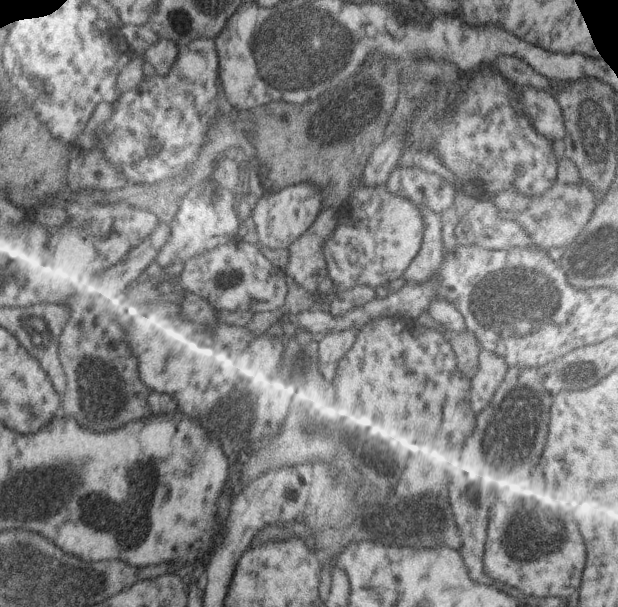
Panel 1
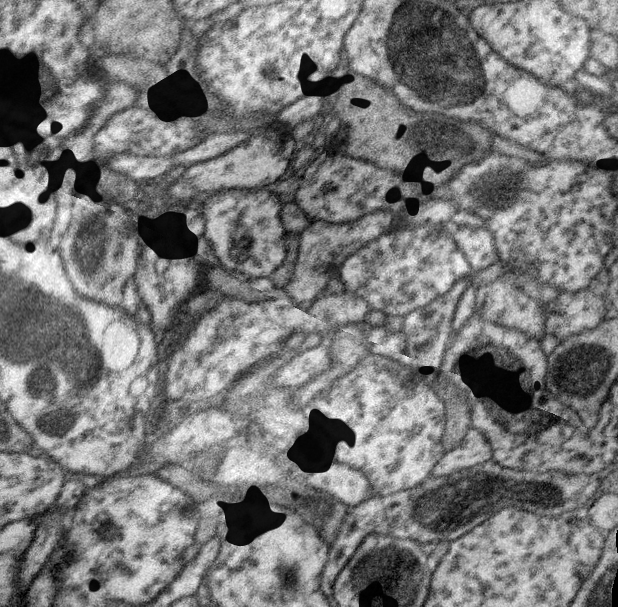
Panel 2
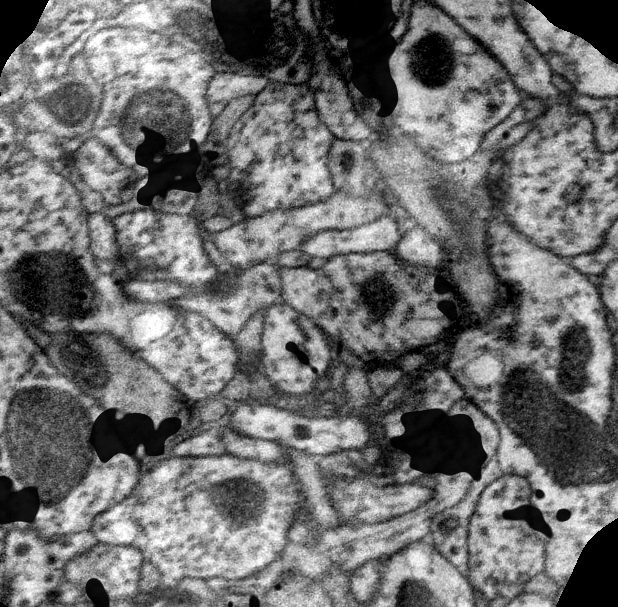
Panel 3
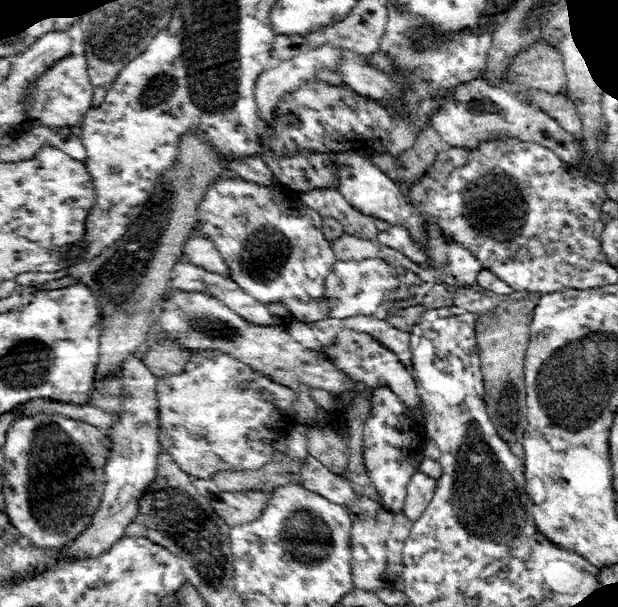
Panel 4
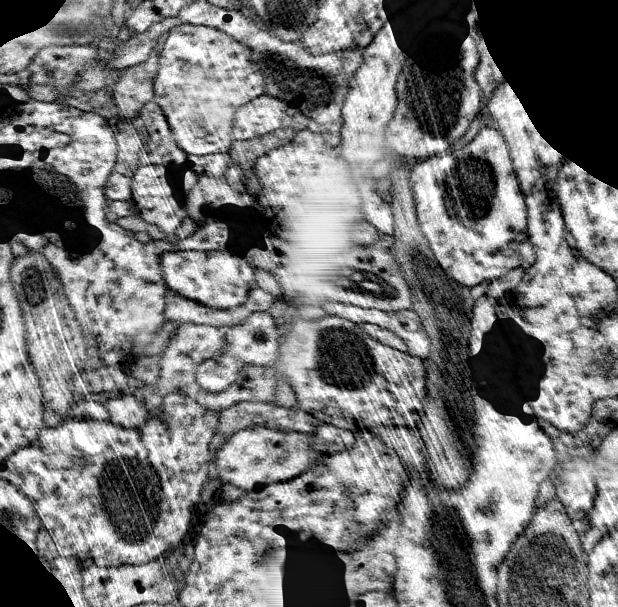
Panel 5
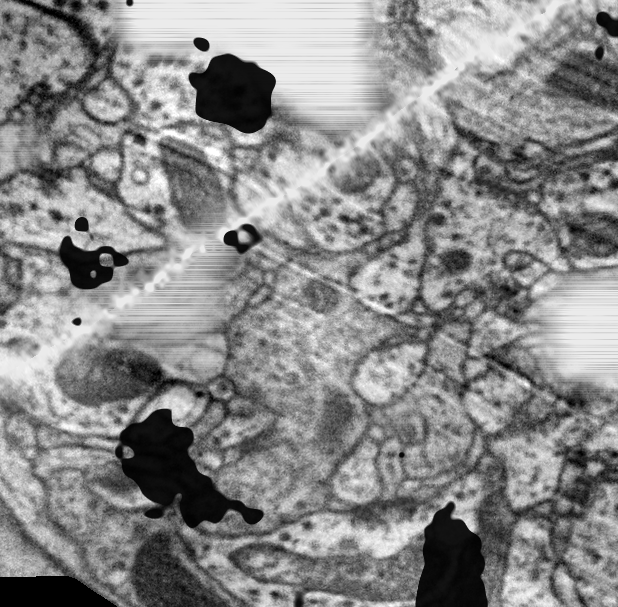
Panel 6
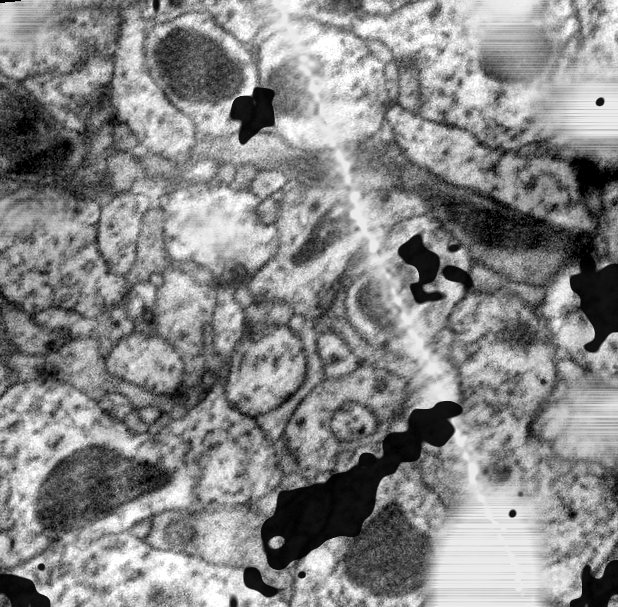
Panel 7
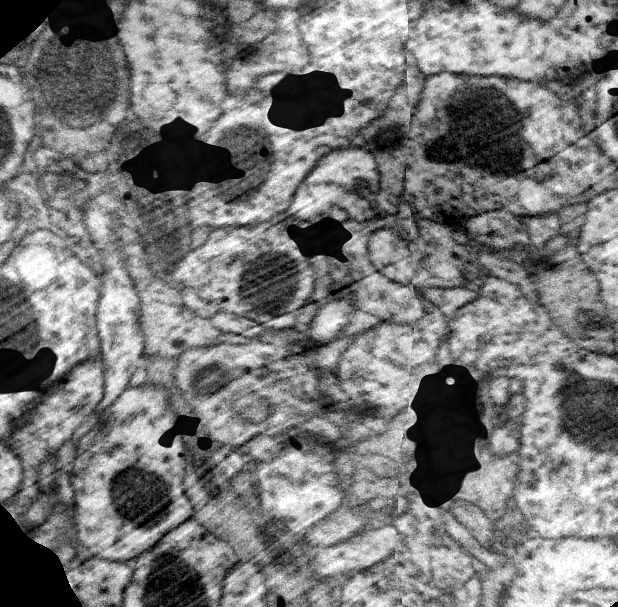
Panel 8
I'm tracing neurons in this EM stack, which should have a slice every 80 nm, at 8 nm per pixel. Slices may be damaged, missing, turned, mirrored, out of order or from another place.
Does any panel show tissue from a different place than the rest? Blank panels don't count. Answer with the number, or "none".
6

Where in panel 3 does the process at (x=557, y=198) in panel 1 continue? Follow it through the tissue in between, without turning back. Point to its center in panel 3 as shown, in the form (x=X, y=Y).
(x=46, y=147)

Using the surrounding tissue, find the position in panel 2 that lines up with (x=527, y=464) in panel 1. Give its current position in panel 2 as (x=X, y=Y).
(x=435, y=538)

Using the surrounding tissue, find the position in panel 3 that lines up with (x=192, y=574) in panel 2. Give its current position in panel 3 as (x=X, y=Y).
(x=527, y=126)

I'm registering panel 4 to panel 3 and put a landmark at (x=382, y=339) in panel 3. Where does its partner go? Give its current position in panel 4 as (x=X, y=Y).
(x=289, y=227)

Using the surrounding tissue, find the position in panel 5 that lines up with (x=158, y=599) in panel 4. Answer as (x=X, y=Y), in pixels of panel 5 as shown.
(x=312, y=10)

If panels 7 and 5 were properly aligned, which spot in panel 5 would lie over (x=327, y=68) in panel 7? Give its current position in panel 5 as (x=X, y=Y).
(x=490, y=221)

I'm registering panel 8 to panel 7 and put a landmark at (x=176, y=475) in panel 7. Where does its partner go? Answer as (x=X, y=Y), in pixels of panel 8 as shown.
(x=539, y=347)

